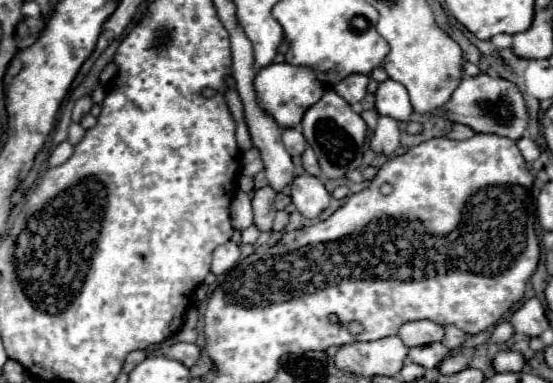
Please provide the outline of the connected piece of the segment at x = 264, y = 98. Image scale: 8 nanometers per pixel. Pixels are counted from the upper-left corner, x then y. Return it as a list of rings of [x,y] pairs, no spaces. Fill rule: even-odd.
[[[286,62],[260,68],[254,78],[254,90],[256,90],[258,106],[268,116],[272,116],[276,120],[276,124],[280,124],[282,128],[298,128],[304,112],[310,106],[314,106],[324,94],[324,86],[320,86],[316,76],[312,74],[312,70],[308,70],[304,66],[292,66]]]

